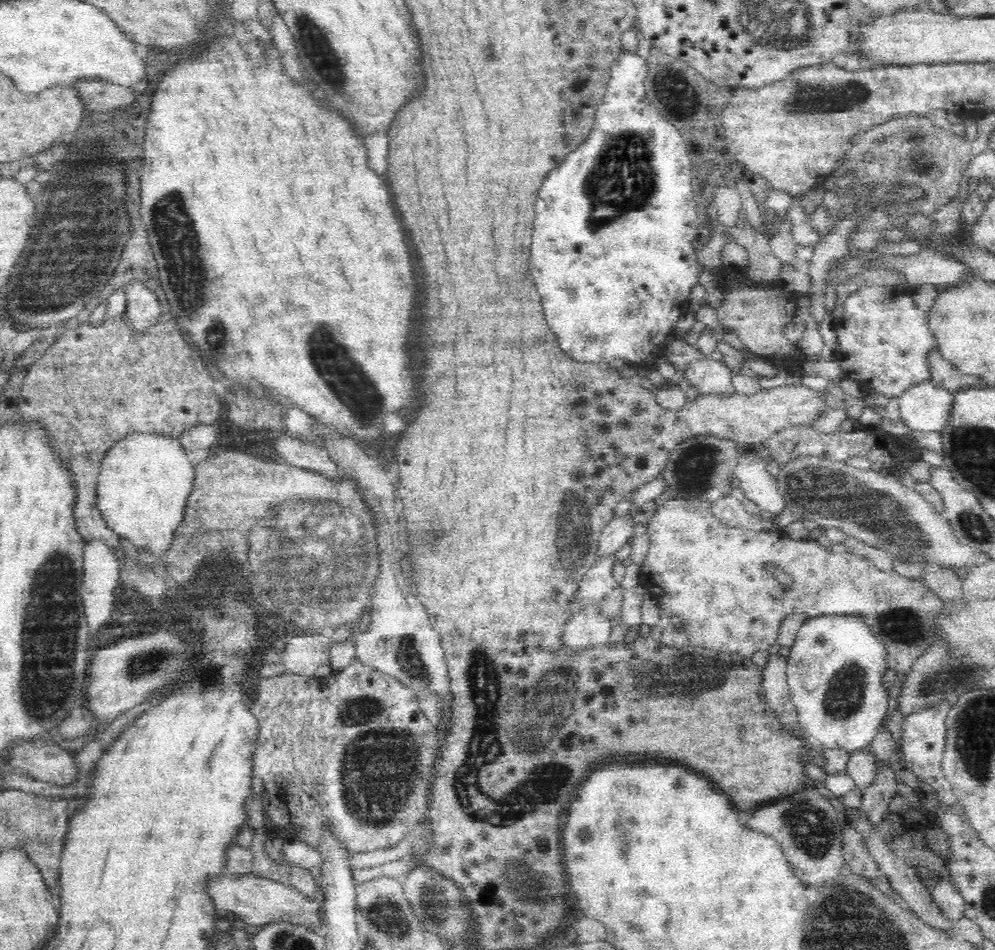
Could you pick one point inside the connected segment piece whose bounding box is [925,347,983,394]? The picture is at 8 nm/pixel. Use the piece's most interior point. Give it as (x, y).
(942, 373)

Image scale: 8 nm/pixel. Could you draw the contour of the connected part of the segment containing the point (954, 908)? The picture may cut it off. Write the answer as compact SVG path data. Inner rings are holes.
M936 879L925 886L940 909L942 916L952 922L960 920L964 912L964 899L960 891L947 880Z

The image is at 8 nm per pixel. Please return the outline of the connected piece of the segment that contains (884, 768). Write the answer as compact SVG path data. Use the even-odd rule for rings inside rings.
M883 762L879 766L874 785L862 790L863 799L860 807L876 827L882 822L884 815L889 812L888 804L897 794L896 784L898 784L898 780L891 764Z

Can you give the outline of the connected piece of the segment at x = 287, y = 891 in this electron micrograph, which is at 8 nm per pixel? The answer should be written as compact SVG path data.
M231 874L212 876L208 880L208 893L216 903L217 909L229 910L252 926L266 926L274 922L287 922L294 926L303 926L310 932L322 934L326 931L324 903L315 898L308 898L292 885L284 885L280 881L263 879L252 874L244 874L236 878Z

